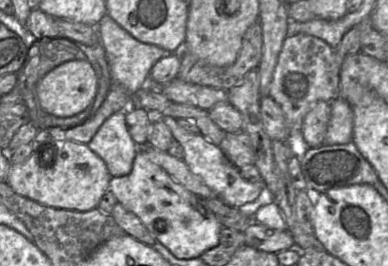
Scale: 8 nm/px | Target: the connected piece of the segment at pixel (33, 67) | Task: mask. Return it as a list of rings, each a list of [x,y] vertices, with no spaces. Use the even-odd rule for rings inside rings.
[[[64,37],[33,39],[29,43],[28,55],[23,64],[23,71],[18,78],[18,86],[28,110],[28,119],[38,128],[49,127],[74,127],[83,124],[95,115],[102,103],[105,101],[112,85],[112,77],[103,45],[76,44]],[[72,60],[88,60],[95,70],[98,78],[98,89],[91,104],[82,112],[71,117],[57,117],[42,109],[37,96],[37,86],[41,79],[57,66]]]

